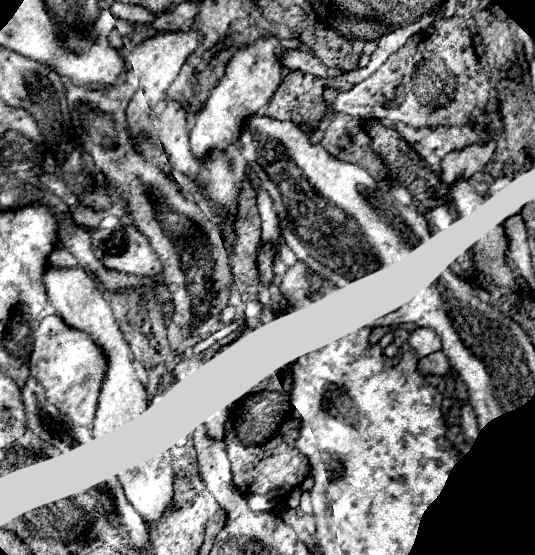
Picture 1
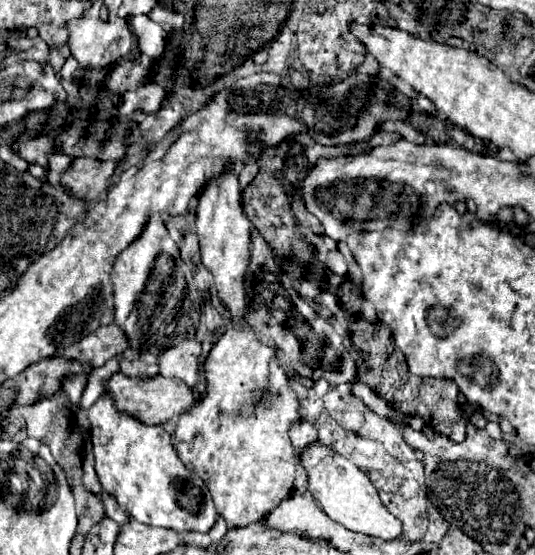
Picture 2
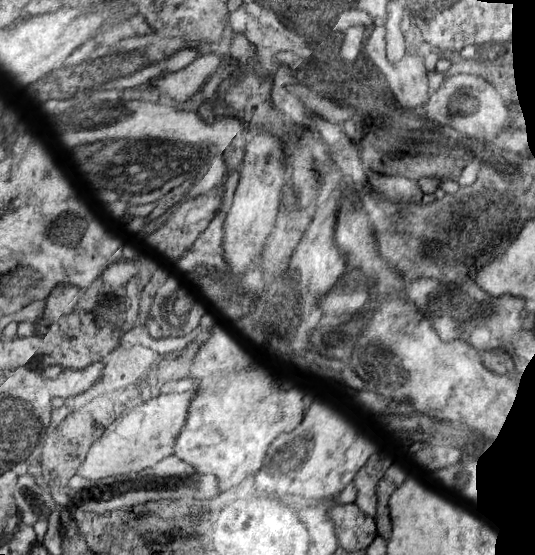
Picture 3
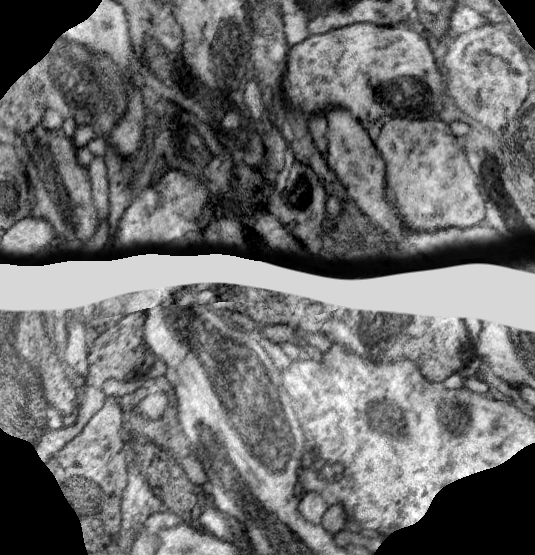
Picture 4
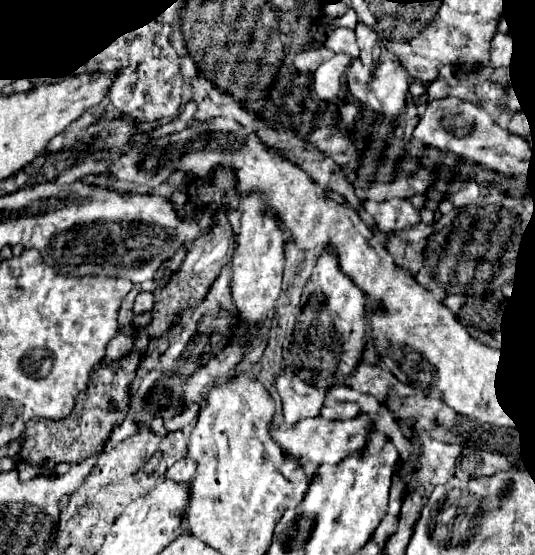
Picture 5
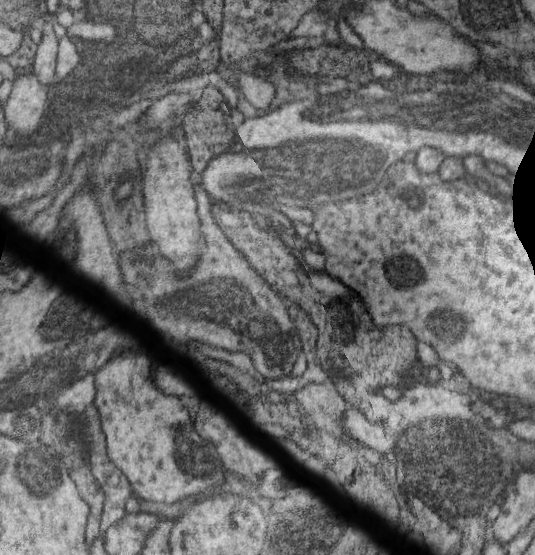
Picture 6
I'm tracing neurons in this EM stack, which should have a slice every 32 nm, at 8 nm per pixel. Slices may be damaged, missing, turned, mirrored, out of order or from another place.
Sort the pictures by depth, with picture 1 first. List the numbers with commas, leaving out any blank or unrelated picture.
1, 4, 6, 3, 5, 2

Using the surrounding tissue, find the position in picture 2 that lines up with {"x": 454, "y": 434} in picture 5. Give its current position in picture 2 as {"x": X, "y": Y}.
{"x": 26, "y": 395}

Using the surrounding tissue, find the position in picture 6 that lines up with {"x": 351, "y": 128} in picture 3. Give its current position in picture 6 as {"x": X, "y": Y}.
{"x": 81, "y": 144}

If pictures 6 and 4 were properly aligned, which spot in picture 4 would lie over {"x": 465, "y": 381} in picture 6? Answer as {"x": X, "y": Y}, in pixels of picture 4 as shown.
{"x": 505, "y": 400}

